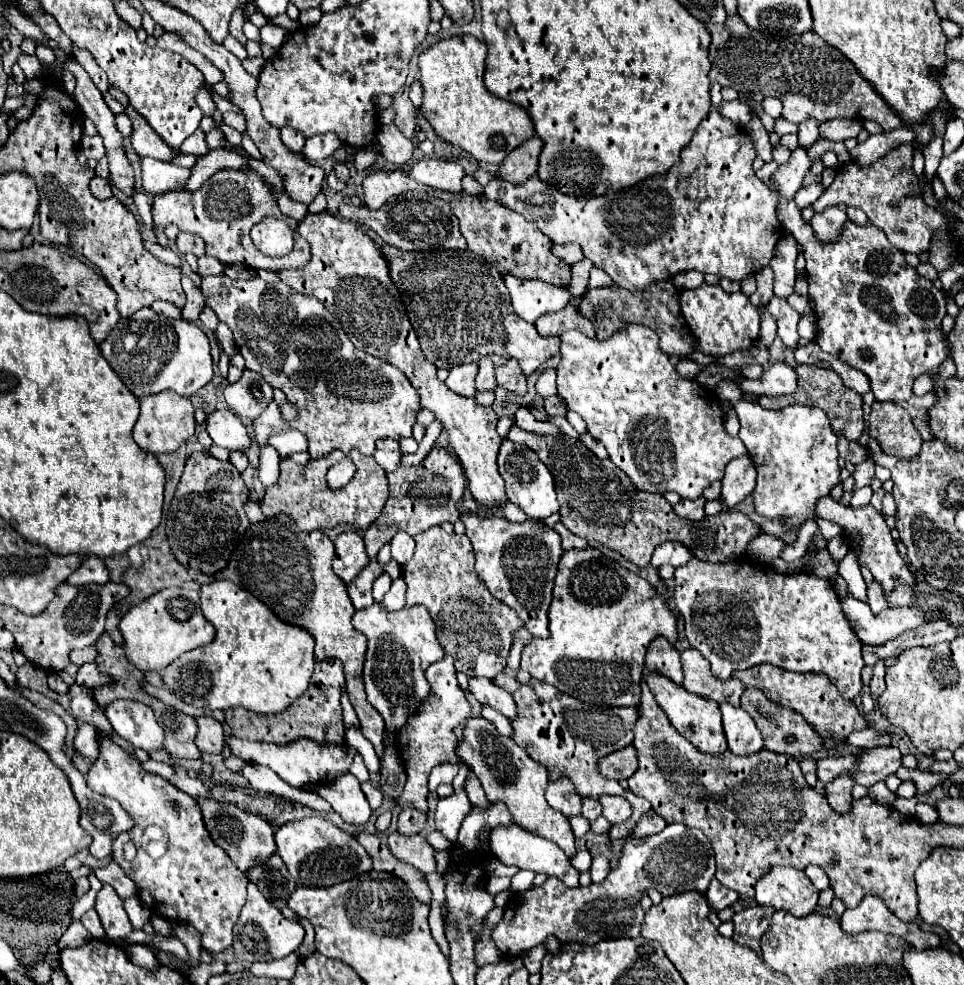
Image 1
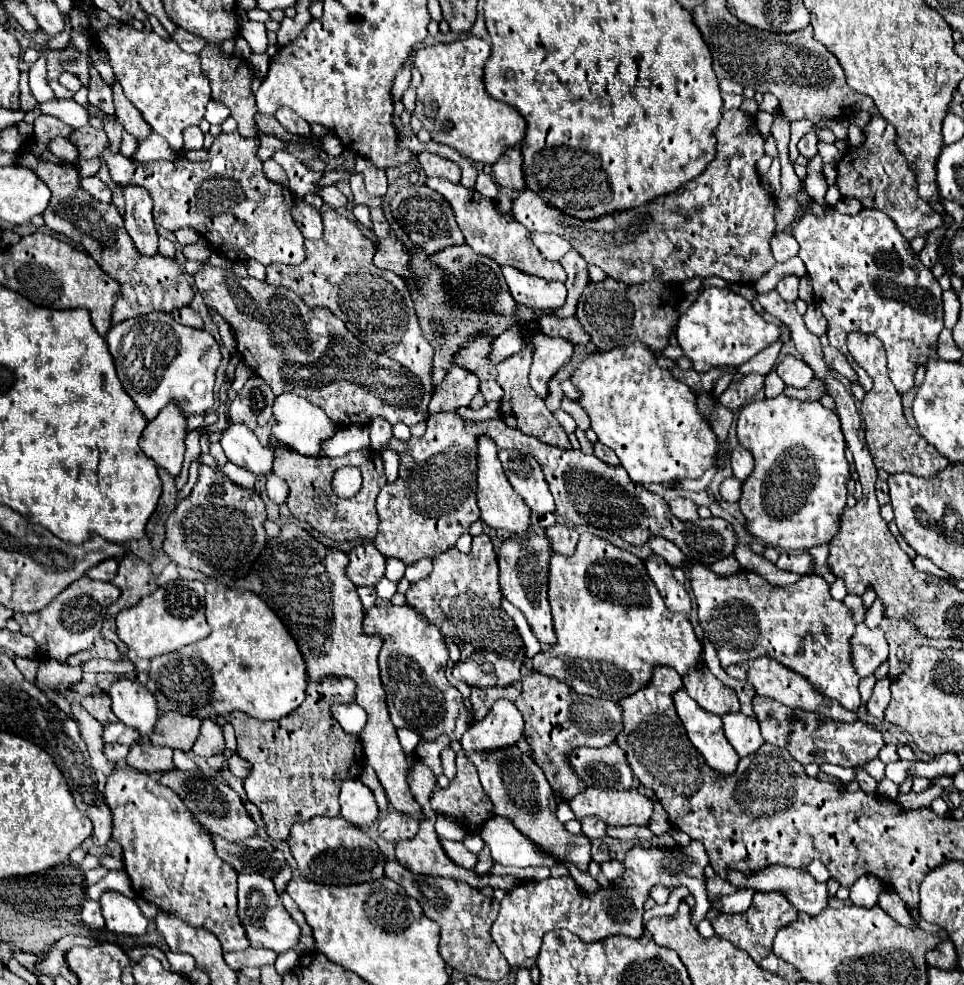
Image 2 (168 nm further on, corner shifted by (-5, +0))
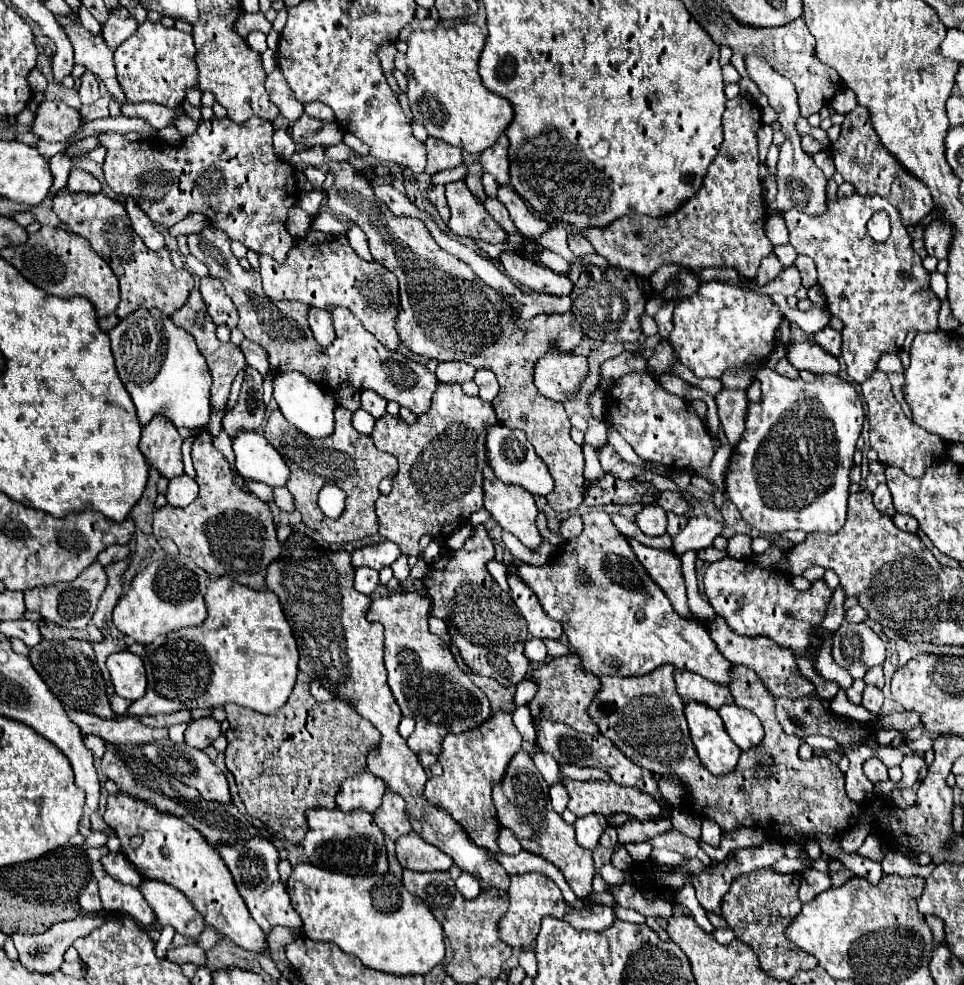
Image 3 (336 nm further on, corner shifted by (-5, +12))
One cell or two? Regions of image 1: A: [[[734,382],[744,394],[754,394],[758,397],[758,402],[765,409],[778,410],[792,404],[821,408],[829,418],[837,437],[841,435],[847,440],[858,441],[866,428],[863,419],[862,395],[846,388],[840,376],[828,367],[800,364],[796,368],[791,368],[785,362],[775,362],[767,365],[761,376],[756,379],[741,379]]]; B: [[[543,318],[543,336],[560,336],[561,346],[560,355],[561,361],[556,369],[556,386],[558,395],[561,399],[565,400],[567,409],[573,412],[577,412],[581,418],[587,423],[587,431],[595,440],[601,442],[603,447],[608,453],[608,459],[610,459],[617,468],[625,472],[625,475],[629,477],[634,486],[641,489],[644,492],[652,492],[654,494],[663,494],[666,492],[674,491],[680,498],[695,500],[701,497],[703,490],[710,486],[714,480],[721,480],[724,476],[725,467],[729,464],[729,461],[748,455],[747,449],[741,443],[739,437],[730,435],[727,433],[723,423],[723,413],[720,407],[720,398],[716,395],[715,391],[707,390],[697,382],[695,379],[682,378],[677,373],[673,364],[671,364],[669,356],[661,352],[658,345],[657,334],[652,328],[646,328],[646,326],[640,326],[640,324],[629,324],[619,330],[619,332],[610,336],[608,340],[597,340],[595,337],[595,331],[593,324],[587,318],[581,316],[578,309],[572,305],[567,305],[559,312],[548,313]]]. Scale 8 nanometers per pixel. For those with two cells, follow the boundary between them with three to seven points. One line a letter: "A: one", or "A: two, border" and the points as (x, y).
A: two, border (795, 368), (797, 386), (791, 393), (760, 395), (758, 397)
B: two, border (560, 335), (563, 331), (576, 329), (589, 337), (594, 337)

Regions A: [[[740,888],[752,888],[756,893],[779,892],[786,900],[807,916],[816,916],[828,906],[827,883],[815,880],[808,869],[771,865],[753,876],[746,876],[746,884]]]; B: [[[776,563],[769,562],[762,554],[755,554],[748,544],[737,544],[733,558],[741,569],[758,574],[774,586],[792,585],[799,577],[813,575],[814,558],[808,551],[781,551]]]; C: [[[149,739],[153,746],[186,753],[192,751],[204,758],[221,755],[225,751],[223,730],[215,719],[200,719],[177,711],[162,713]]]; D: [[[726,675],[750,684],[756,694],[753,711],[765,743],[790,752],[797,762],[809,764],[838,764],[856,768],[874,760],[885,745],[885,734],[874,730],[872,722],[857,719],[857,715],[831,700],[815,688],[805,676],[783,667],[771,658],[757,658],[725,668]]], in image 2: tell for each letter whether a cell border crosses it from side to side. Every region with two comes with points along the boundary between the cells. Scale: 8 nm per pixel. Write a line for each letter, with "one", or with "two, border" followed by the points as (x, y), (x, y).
A: one
B: two, border (775, 563), (780, 569), (799, 576)
C: two, border (202, 719), (197, 738), (191, 750)
D: two, border (756, 694), (832, 719), (856, 719)

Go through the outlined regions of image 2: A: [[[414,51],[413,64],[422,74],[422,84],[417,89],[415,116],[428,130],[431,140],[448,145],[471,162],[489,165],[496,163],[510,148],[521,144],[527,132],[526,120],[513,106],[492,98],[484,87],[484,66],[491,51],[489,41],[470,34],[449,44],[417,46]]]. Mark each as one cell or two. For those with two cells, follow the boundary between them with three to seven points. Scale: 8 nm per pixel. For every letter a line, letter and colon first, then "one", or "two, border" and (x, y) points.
A: one

